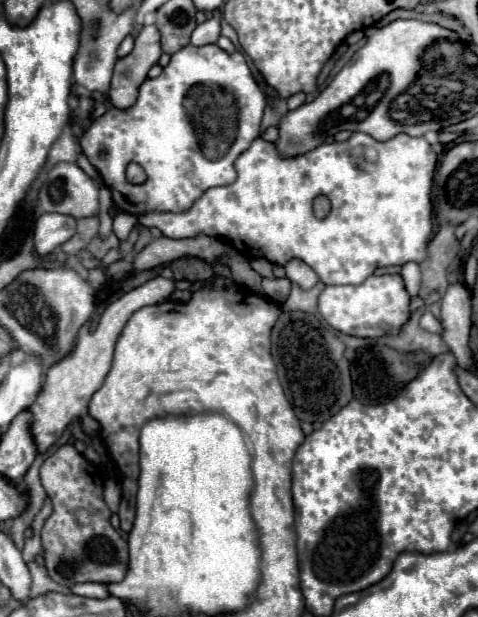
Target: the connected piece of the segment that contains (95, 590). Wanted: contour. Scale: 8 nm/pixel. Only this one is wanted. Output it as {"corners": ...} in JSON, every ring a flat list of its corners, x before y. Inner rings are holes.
{"corners":[[76,583,70,587,70,591,74,595,82,595,82,597,94,597,94,599,104,599,108,597,108,589,102,583]]}

